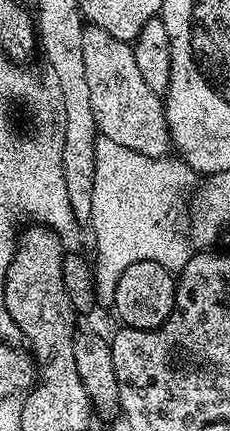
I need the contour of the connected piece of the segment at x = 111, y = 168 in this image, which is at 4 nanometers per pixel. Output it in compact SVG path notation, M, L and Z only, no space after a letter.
M100 136L95 143L95 174L93 175L93 215L89 222L91 233L95 236L95 257L93 256L93 272L95 274L95 296L100 306L110 306L115 299L115 288L117 287L117 279L121 279L121 271L125 271L125 267L129 267L129 263L141 263L142 261L152 261L153 263L161 263L161 267L172 271L182 271L187 266L187 260L191 257L193 246L187 238L187 229L189 233L189 198L196 192L197 174L195 170L190 169L182 159L174 159L171 161L170 156L150 157L149 155L141 155L137 151L129 151L129 147L121 147L121 143L113 143L113 139Z

